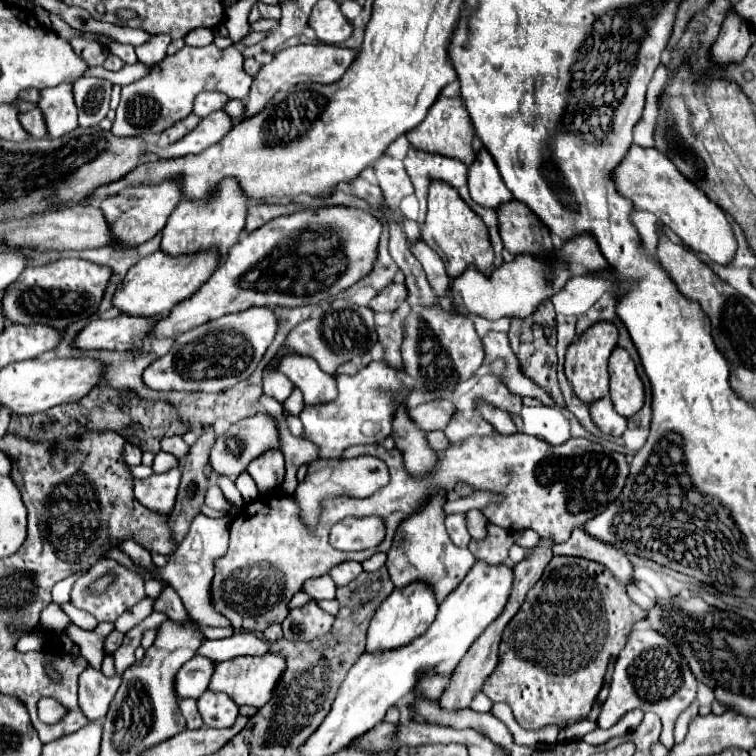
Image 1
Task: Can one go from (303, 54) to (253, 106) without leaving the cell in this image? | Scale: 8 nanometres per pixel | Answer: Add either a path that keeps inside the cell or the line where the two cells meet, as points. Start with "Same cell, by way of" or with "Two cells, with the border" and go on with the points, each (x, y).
Same cell, by way of (282, 80)

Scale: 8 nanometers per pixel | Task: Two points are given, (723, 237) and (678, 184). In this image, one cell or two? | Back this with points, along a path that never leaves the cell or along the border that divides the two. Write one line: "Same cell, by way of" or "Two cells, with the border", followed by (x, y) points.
Same cell, by way of (709, 218)

